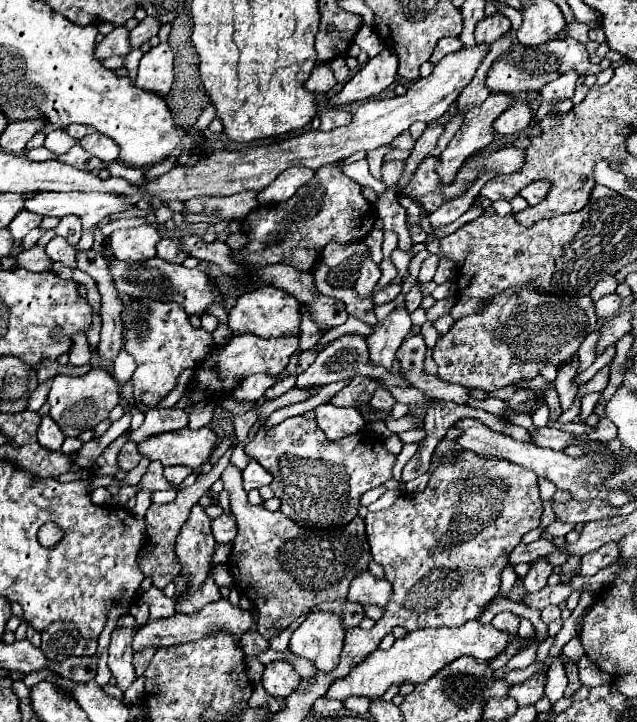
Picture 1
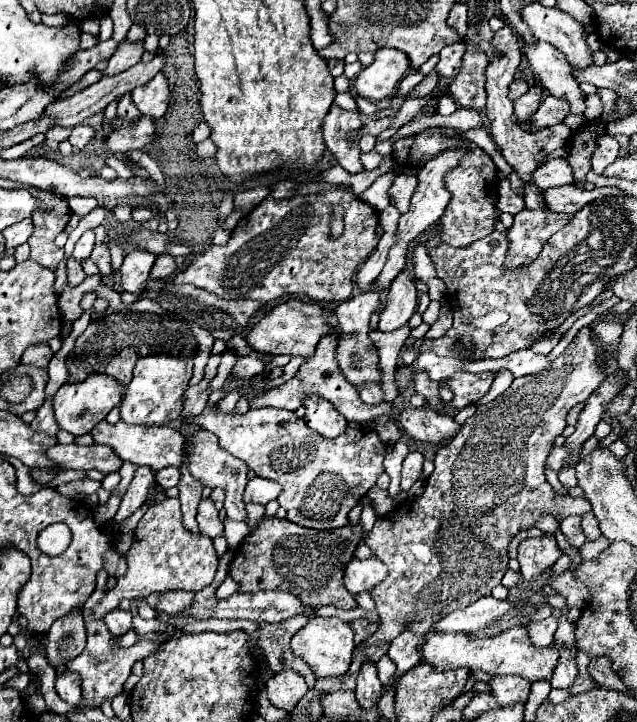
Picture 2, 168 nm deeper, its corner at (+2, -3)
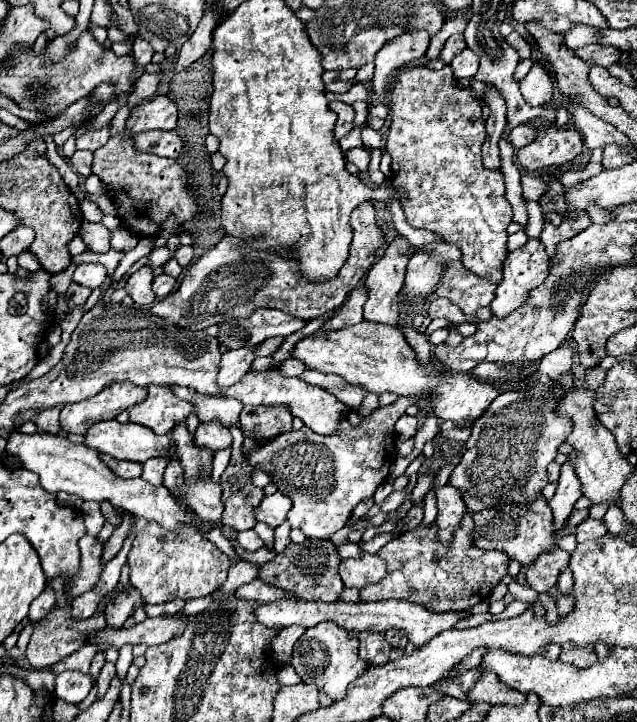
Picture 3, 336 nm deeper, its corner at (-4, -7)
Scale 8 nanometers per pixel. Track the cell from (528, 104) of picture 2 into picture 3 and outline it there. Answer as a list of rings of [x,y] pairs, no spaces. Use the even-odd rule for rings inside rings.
[[[534,64],[526,78],[520,80],[520,92],[530,106],[544,106],[550,102],[554,94],[552,80],[540,64]]]

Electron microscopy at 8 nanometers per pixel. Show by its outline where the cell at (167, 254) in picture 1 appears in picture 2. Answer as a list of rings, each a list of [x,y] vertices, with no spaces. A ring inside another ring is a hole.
[[[158,256],[154,262],[154,268],[150,272],[152,274],[150,280],[164,280],[170,274],[174,274],[174,270],[176,270],[176,264],[174,264],[172,256]]]

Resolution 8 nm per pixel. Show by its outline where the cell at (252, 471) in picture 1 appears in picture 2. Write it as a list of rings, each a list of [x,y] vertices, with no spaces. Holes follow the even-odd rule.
[[[252,478],[246,486],[246,492],[244,492],[244,502],[254,502],[254,504],[268,504],[270,500],[276,500],[280,496],[282,488],[280,484],[276,482],[270,482],[266,478]]]

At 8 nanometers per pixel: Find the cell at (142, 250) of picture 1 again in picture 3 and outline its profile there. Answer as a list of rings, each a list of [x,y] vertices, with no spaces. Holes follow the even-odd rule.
[[[142,266],[128,278],[126,290],[138,306],[150,306],[156,300],[156,294],[152,294],[152,278],[154,274],[150,266]]]

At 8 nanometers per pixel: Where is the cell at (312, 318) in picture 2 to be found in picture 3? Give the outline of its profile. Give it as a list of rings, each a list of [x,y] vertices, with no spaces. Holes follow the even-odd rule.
[[[362,320],[360,324],[344,326],[340,330],[332,330],[332,332],[326,332],[320,328],[312,336],[306,336],[294,344],[292,358],[298,358],[306,364],[306,368],[312,368],[300,374],[304,382],[326,388],[330,394],[334,394],[340,402],[344,402],[352,410],[358,410],[362,406],[368,392],[374,392],[374,394],[394,392],[398,396],[404,396],[404,394],[418,396],[420,392],[426,392],[434,396],[432,408],[436,416],[440,416],[442,420],[452,420],[462,426],[466,418],[474,422],[484,412],[484,408],[488,408],[488,404],[500,394],[500,390],[494,384],[476,380],[470,374],[446,376],[442,374],[442,368],[436,364],[428,366],[426,370],[420,368],[414,360],[416,354],[406,344],[398,328],[368,322],[368,320]],[[332,374],[338,374],[338,376],[332,376]],[[364,388],[368,392],[364,392]]]

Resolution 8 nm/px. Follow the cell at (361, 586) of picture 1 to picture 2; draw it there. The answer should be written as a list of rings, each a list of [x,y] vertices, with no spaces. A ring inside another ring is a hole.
[[[376,556],[366,560],[356,558],[356,560],[350,560],[350,564],[346,564],[344,586],[348,588],[350,594],[368,592],[376,584],[380,584],[386,578],[386,574],[388,574],[388,568]]]

